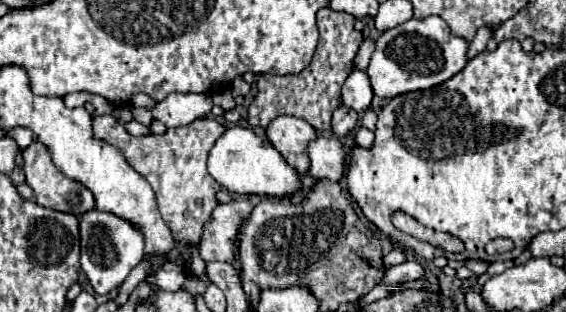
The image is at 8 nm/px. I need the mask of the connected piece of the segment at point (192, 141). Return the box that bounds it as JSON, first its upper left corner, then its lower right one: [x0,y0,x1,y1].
[93,116,225,244]

